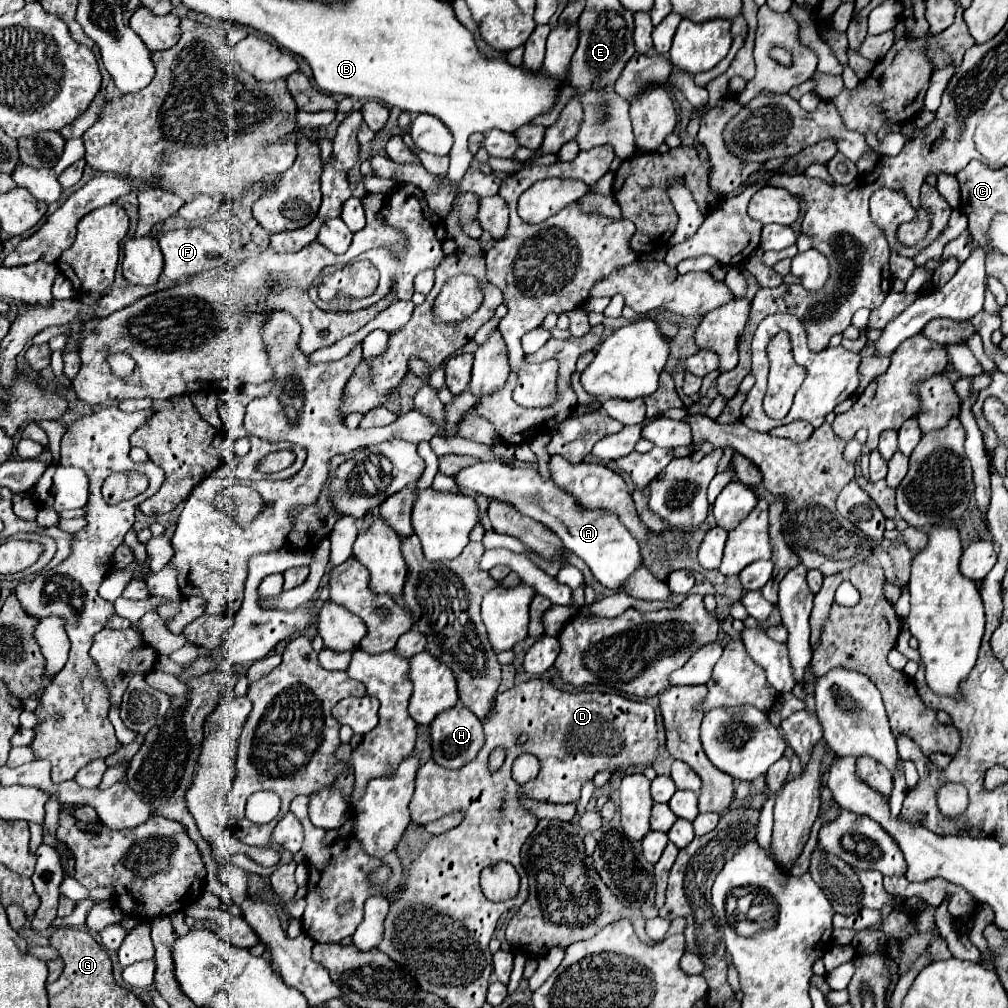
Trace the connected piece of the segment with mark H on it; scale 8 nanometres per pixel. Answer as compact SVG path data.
M457 705L433 721L431 739L431 759L445 769L459 769L473 761L483 747L483 723L467 707Z

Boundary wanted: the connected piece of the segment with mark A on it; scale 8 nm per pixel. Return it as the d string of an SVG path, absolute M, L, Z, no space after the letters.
M483 461L463 469L455 481L461 489L481 493L487 499L511 503L519 513L543 523L573 555L581 557L589 565L595 579L609 591L615 591L641 563L637 539L611 511L581 507L571 493L557 487L551 479L543 479L533 465L501 465L497 461Z

